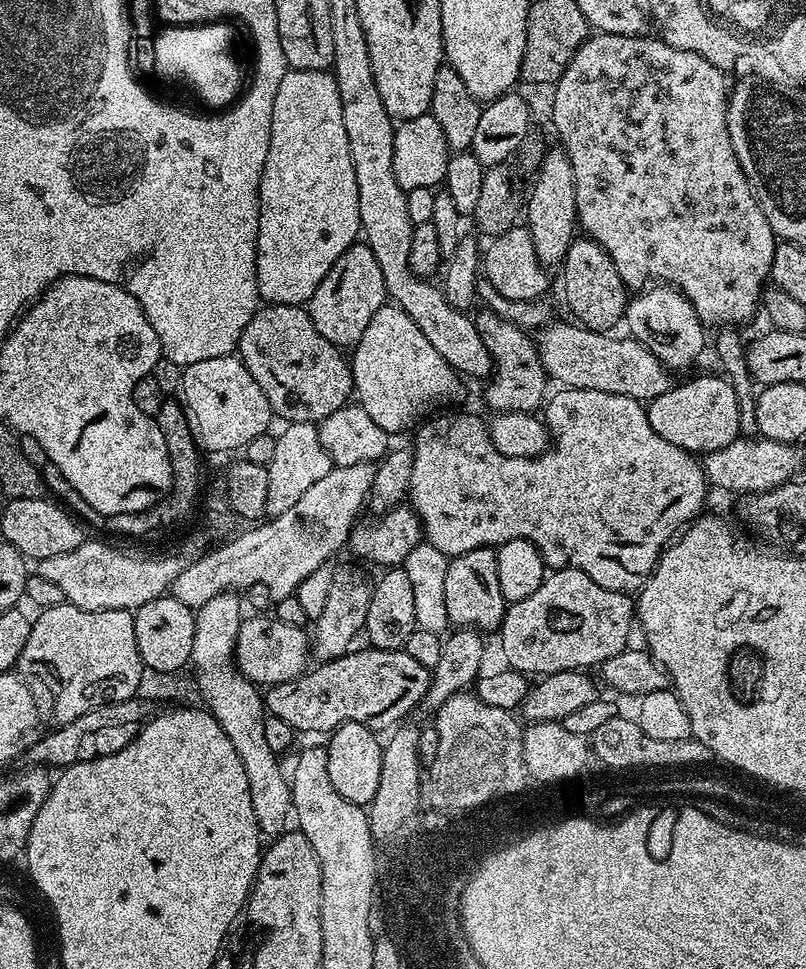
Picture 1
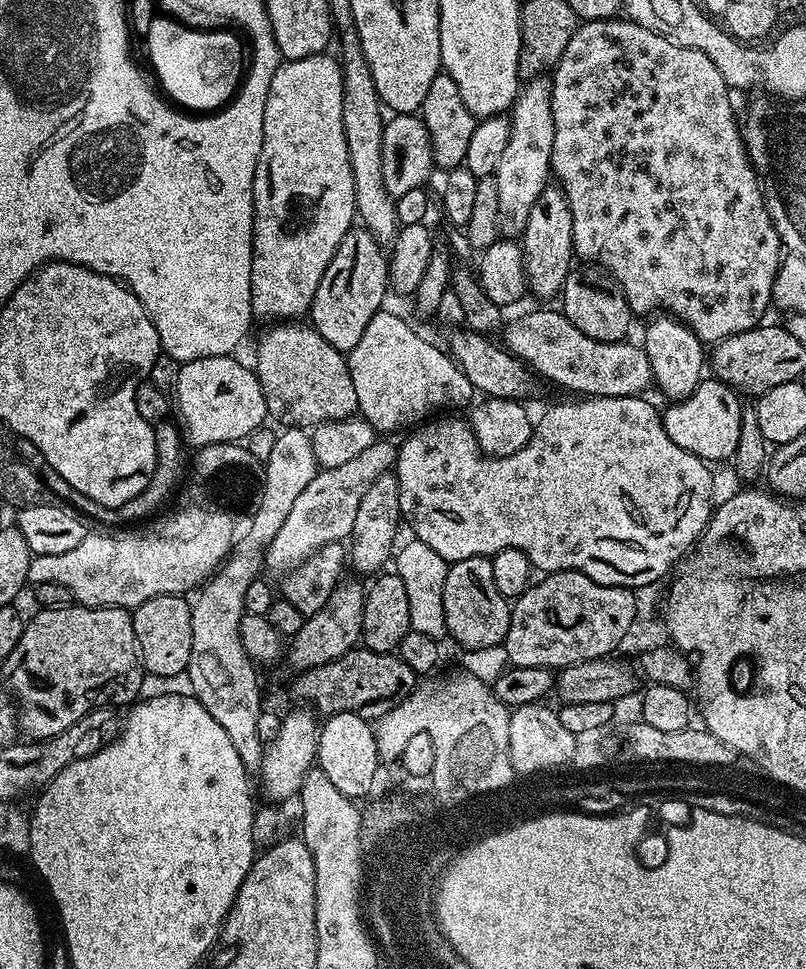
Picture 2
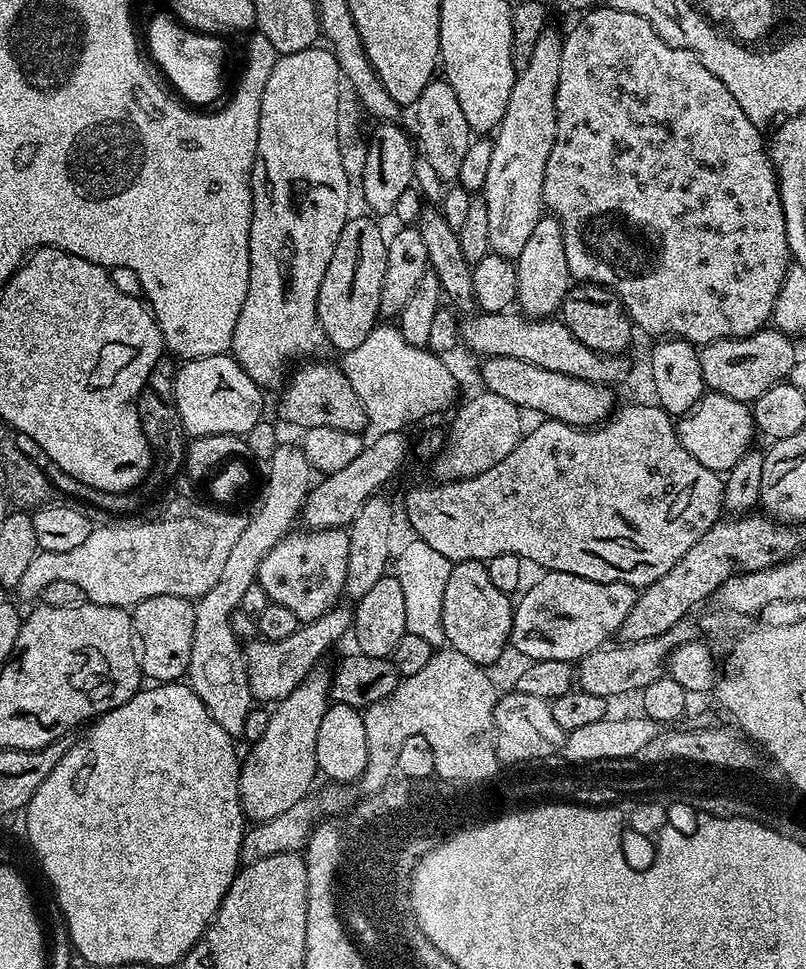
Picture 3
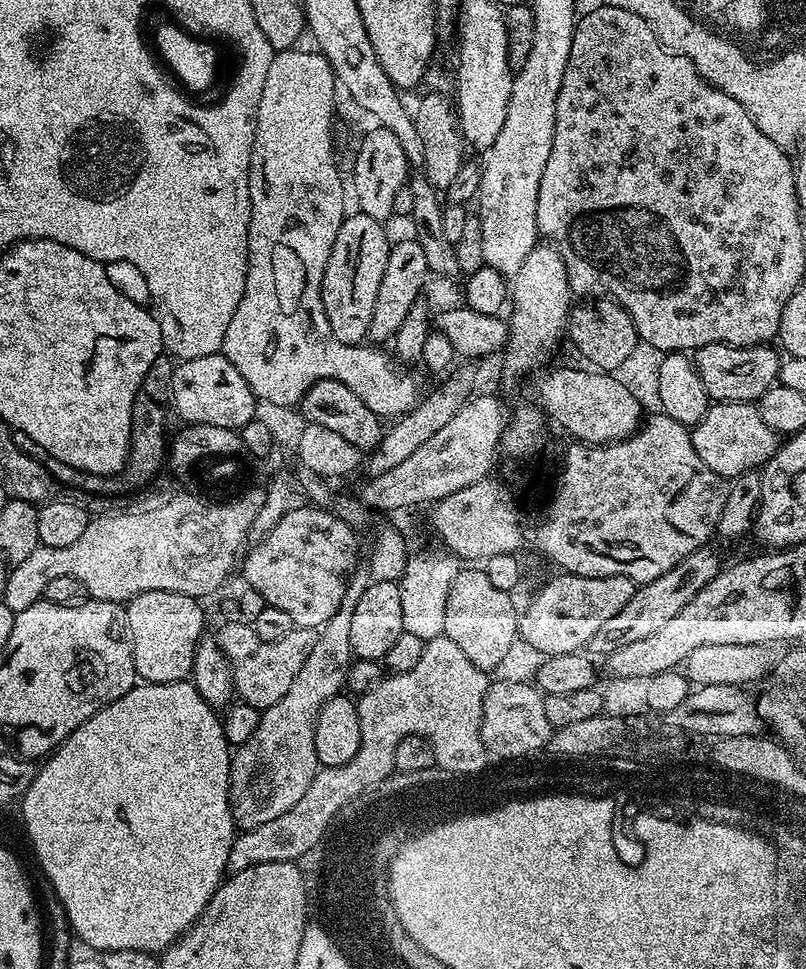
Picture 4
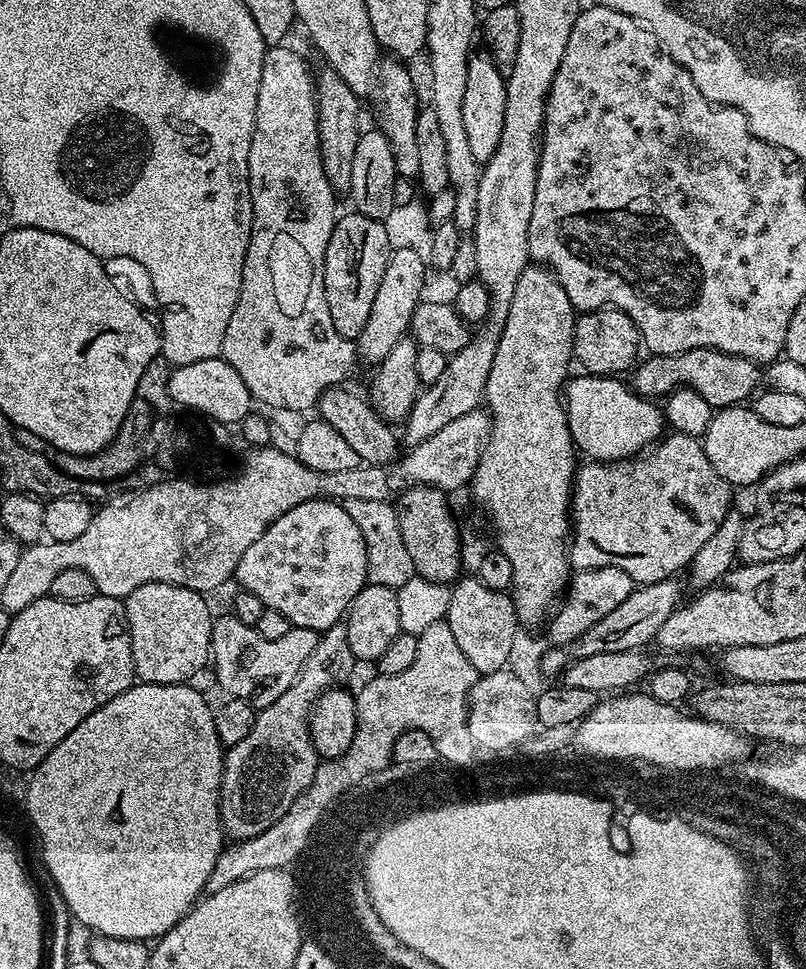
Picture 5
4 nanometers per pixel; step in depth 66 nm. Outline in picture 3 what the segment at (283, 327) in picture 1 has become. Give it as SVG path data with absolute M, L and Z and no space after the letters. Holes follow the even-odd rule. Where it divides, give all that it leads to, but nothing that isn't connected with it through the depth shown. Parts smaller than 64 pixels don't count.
M320 362L301 363L287 377L279 393L281 418L288 424L297 424L300 430L314 426L334 426L334 430L363 433L369 427L368 415L362 402L358 402L358 394L354 394L354 386L350 386L350 378L343 367L339 363L316 363Z

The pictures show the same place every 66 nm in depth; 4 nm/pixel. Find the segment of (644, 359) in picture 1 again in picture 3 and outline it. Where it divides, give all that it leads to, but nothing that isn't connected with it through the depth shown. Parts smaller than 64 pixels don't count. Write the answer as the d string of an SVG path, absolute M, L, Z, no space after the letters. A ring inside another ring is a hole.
M515 311L486 312L465 319L460 325L460 339L463 347L477 352L480 358L505 356L542 366L542 370L554 370L558 374L570 374L586 382L616 386L619 380L628 376L628 364L623 355L603 356L600 352L582 346L578 338L556 318L529 318Z

